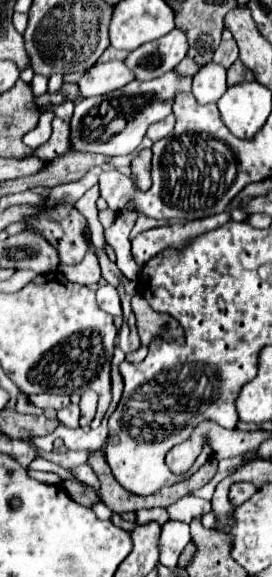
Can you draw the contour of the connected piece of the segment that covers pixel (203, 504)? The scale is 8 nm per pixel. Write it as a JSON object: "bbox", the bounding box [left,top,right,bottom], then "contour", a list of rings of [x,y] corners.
{"bbox":[167,495,211,523],"contour":[[[187,495],[167,507],[169,519],[177,519],[183,523],[191,523],[191,519],[195,519],[197,515],[205,515],[209,509],[211,509],[211,503],[205,499],[199,499],[195,495]]]}

